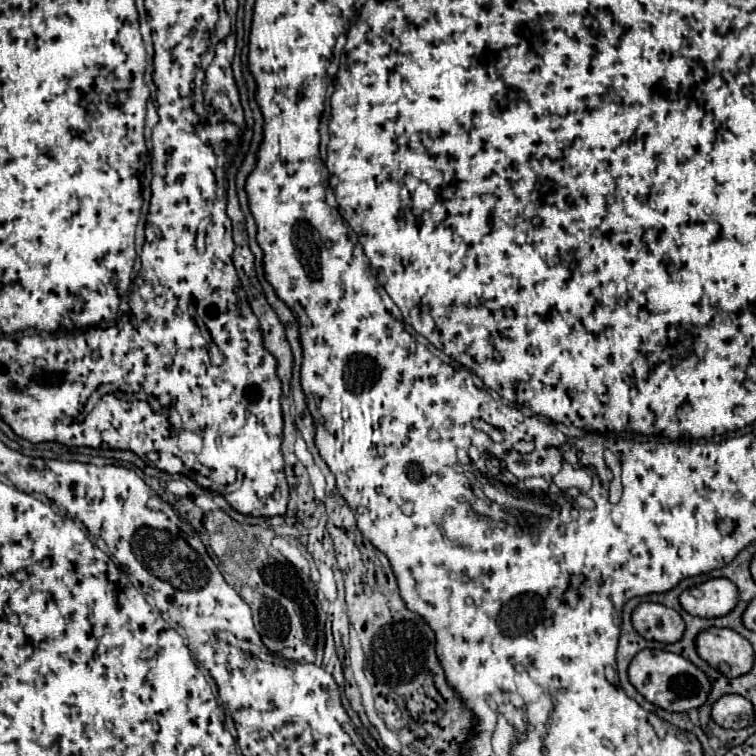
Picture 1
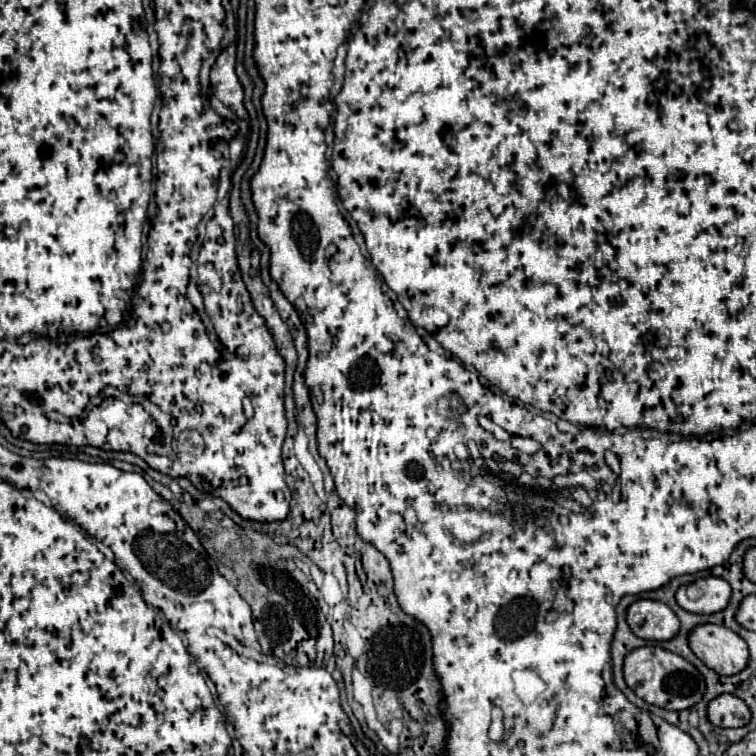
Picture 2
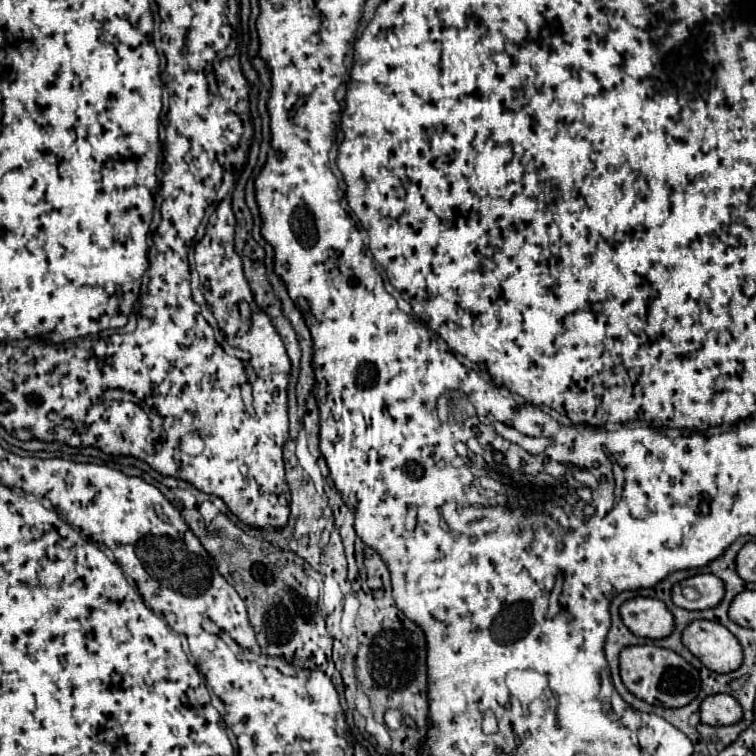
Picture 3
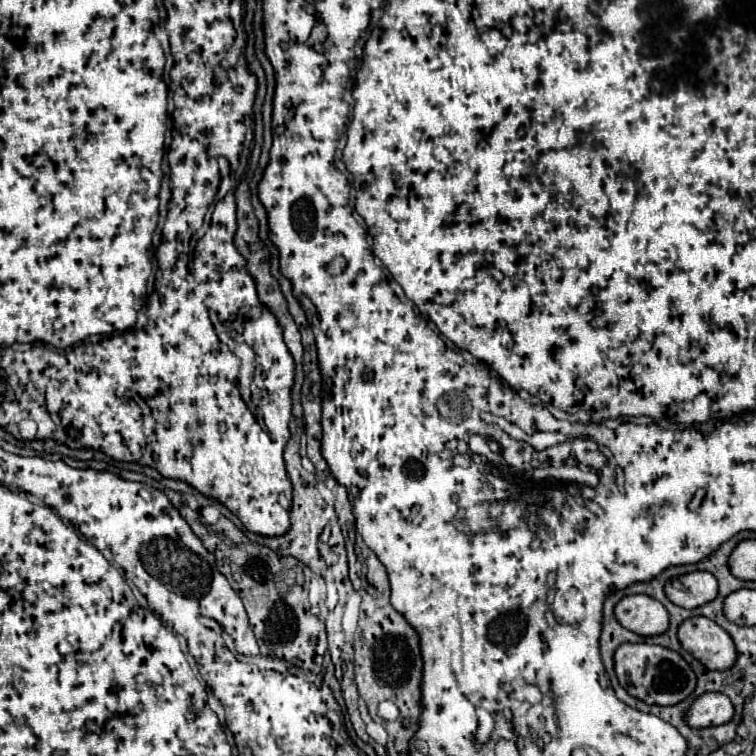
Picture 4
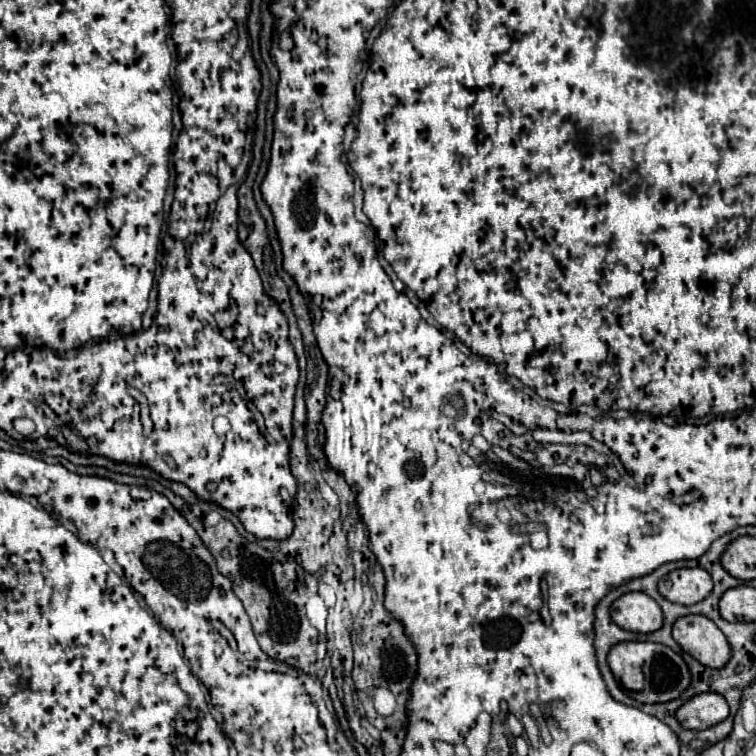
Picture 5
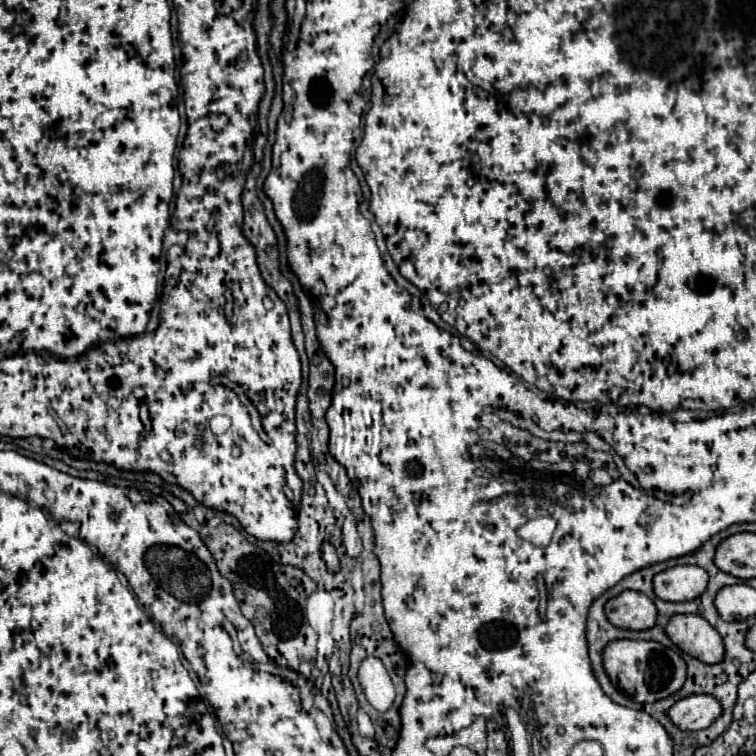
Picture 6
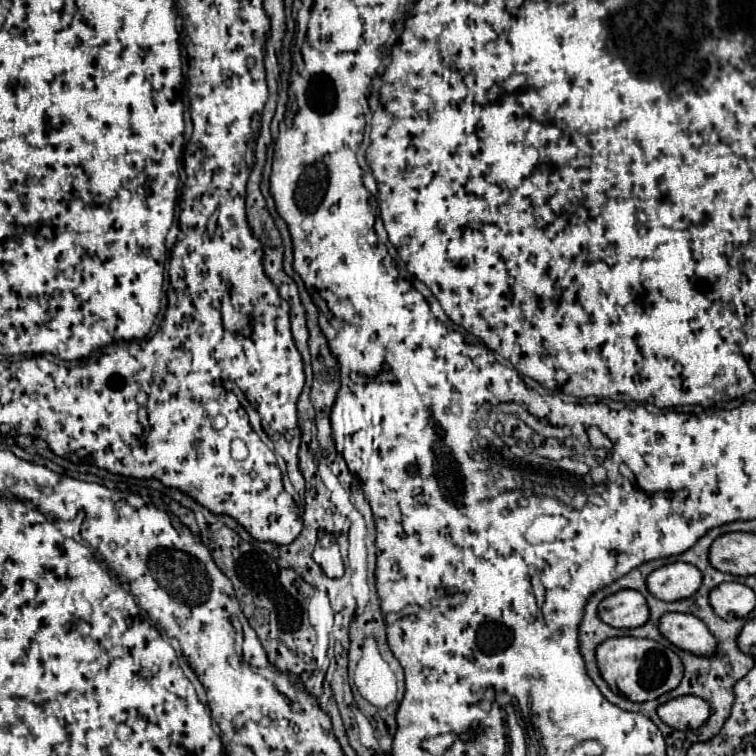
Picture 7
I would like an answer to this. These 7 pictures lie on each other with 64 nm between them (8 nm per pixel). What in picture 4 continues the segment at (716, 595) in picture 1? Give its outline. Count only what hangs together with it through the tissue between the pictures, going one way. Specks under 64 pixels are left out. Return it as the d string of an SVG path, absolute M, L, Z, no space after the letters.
M690 572L680 578L668 580L664 586L664 592L670 602L682 608L696 608L700 604L706 604L716 596L716 578L710 572Z

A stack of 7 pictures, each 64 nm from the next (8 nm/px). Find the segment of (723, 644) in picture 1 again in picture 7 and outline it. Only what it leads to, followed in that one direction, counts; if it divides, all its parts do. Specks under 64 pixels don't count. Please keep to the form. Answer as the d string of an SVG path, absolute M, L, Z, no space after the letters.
M662 614L658 620L658 630L674 646L696 656L712 656L712 652L716 652L716 638L708 632L706 624L702 620L696 620L692 614Z

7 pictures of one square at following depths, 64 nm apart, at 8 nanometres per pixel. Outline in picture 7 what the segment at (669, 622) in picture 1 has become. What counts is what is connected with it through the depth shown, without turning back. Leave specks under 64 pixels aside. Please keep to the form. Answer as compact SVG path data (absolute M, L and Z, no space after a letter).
M620 590L598 604L598 616L614 628L638 628L648 620L648 606L640 592Z

